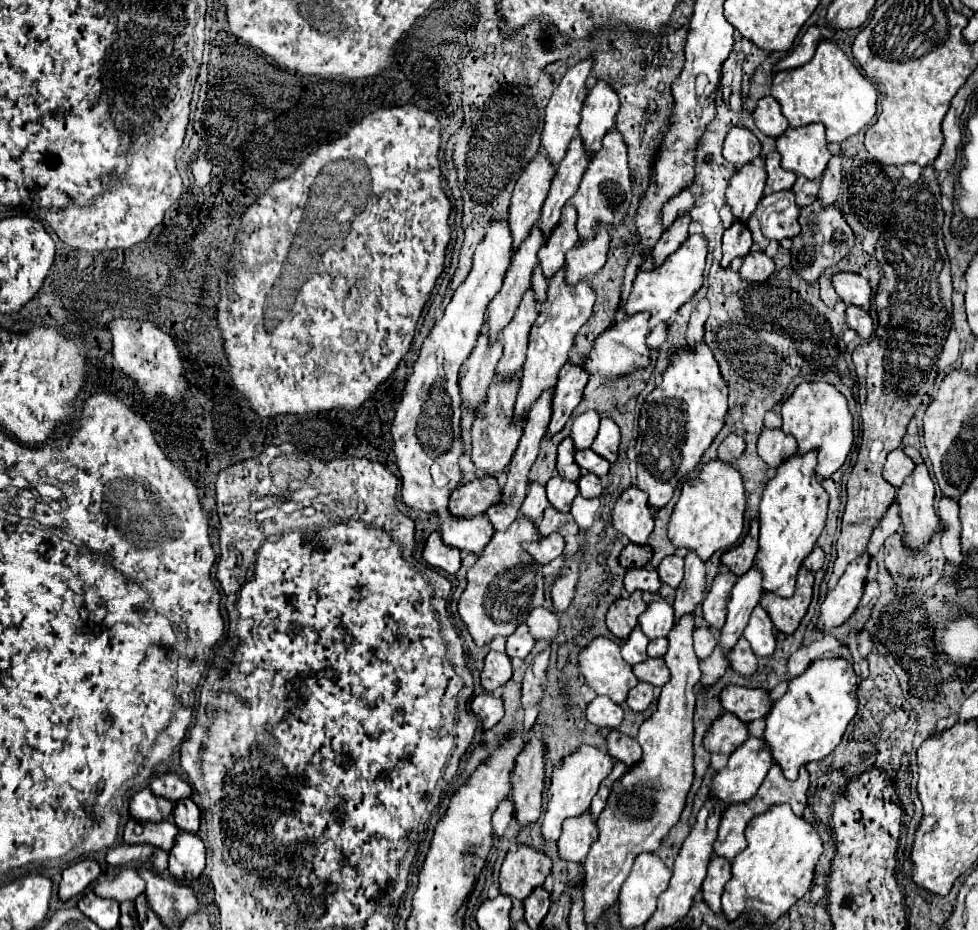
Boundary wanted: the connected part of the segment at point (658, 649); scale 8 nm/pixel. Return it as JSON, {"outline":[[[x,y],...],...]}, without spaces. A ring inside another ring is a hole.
{"outline":[[[654,639],[648,645],[648,655],[650,657],[662,657],[668,649],[668,639]]]}

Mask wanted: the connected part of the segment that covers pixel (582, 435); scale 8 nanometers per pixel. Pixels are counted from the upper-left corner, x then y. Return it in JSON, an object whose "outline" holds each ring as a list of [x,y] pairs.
{"outline":[[[586,411],[574,419],[570,437],[572,437],[576,449],[590,449],[594,437],[598,433],[598,423],[600,423],[600,415],[596,411]]]}

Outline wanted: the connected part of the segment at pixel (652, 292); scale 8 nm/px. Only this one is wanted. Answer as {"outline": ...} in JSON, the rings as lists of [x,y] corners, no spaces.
{"outline":[[[690,235],[680,245],[680,249],[676,253],[672,253],[666,259],[666,263],[662,263],[658,269],[640,271],[636,275],[632,293],[628,295],[626,303],[618,311],[626,313],[626,315],[636,315],[638,311],[648,311],[650,313],[650,327],[656,327],[658,323],[668,321],[702,287],[702,271],[704,271],[706,253],[708,253],[708,249],[706,249],[704,235]]]}

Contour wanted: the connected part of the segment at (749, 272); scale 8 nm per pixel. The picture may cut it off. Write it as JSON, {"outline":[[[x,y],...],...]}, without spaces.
{"outline":[[[754,249],[744,257],[740,275],[742,279],[748,279],[748,281],[764,281],[774,273],[774,269],[776,269],[774,259],[768,257],[764,251]]]}

